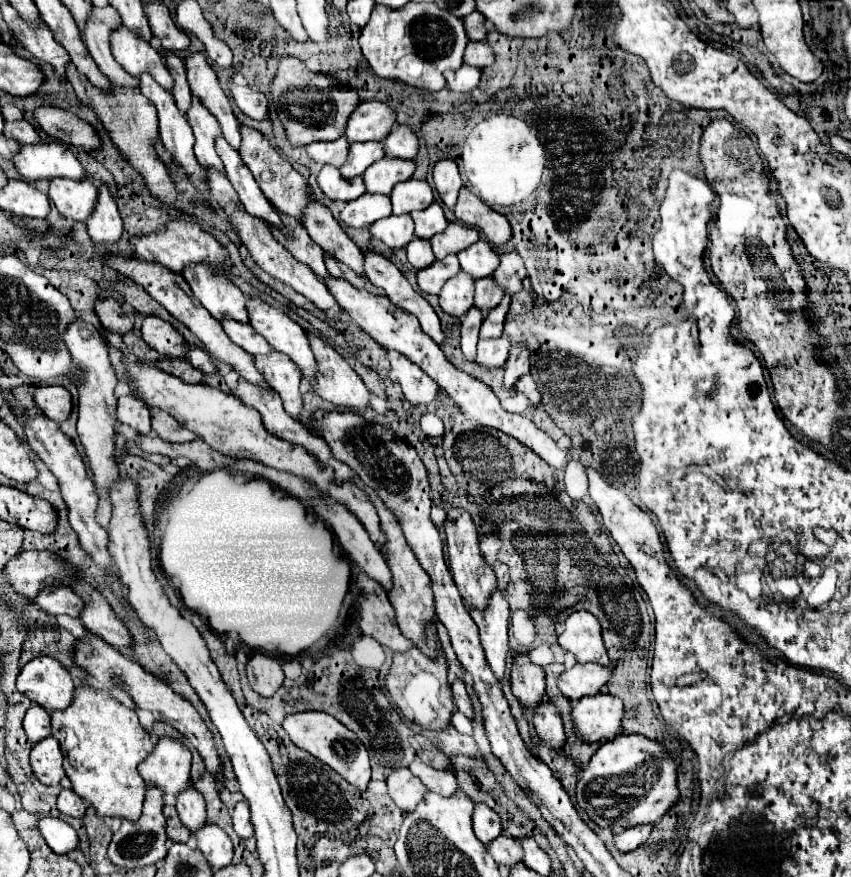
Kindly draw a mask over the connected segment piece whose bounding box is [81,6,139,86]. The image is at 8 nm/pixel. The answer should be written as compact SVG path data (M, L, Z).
M113 6L107 8L91 8L91 20L87 20L87 28L83 28L83 42L91 54L91 58L99 64L101 72L111 80L111 84L119 86L137 86L139 78L123 72L123 66L111 54L109 36L121 24L119 14Z

